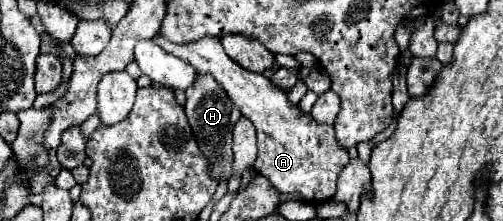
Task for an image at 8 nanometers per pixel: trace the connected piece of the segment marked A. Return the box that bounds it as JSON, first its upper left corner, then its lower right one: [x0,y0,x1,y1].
[153,32,349,202]

